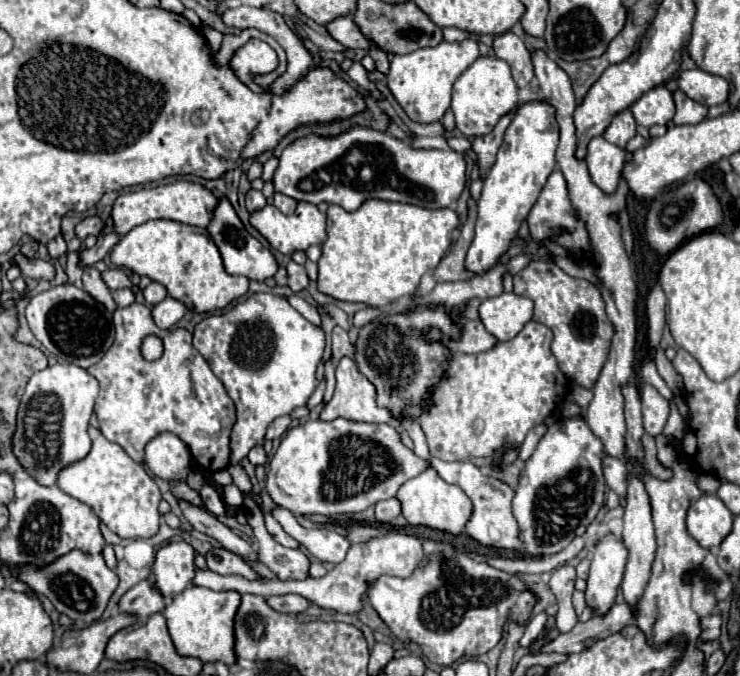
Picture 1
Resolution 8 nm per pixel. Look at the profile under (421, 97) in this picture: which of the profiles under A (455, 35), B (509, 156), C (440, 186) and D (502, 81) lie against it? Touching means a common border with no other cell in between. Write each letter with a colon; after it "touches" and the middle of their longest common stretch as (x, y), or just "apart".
A: touches (456, 41)
B: apart
C: apart
D: touches (457, 78)

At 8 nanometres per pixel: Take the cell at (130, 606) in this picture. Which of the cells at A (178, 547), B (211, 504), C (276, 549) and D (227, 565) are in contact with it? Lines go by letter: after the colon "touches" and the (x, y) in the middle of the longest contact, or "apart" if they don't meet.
A: touches (157, 590)
B: apart
C: apart
D: apart

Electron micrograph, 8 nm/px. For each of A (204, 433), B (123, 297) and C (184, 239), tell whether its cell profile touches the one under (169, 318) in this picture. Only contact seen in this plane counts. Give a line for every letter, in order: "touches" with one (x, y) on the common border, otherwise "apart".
A: touches (155, 322)
B: apart
C: touches (179, 301)

